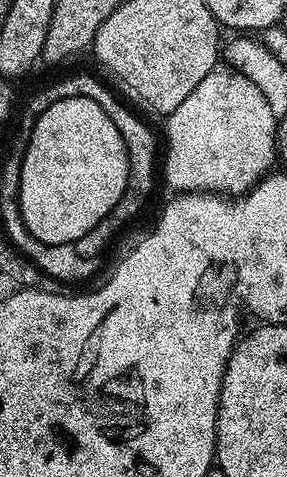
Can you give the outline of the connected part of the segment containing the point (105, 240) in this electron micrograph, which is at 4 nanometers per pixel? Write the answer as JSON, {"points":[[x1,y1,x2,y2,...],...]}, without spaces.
{"points":[[84,73,78,74,77,77,64,77,61,81,54,82,52,89,54,91,53,94,56,95,86,95,90,99,94,99,98,103,98,107,102,107,102,111,106,111,106,115,110,115,110,120,114,122,114,127,118,127,128,152,128,189,122,195,122,199,118,204,112,208,112,214,106,219,102,219,94,227,90,227,90,231,86,231,86,235,82,235,82,239,78,239,74,243,78,255,99,258,101,256,100,252,111,243,112,236,127,221,132,221,139,215,140,208,144,205,144,197,148,197,152,193,152,184,155,183,156,177,158,181,156,137,152,134,151,127,142,118,135,117,96,77,87,77]]}

